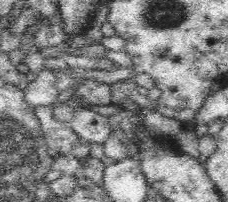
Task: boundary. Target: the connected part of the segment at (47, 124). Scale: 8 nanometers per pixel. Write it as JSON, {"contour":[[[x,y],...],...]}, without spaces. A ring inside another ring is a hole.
{"contour":[[[41,106],[34,110],[35,117],[40,125],[43,145],[51,151],[70,152],[77,145],[77,134],[70,124],[60,123],[52,115],[53,106]]]}

